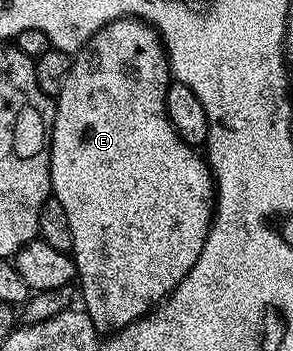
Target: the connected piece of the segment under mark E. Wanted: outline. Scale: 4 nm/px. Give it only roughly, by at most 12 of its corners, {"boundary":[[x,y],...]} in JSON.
{"boundary":[[132,17],[73,54],[50,132],[99,334],[192,271],[214,178]]}

